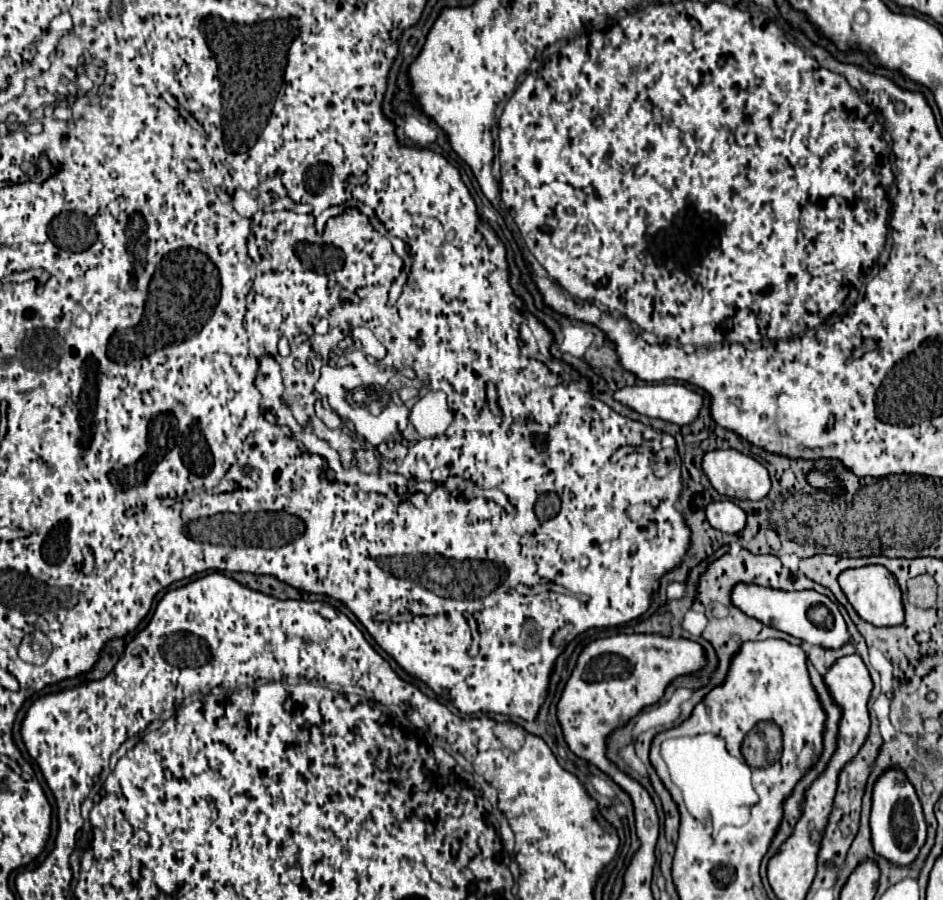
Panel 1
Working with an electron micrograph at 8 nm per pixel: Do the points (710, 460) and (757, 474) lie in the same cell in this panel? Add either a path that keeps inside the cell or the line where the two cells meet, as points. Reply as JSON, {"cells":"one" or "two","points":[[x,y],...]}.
{"cells":"one","points":[[732,476]]}

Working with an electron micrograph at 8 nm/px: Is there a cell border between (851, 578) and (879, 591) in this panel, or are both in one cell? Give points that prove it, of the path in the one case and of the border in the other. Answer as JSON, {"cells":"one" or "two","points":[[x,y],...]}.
{"cells":"one","points":[[865,583]]}

